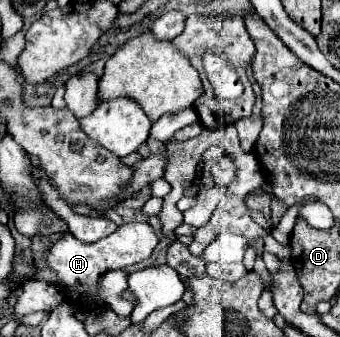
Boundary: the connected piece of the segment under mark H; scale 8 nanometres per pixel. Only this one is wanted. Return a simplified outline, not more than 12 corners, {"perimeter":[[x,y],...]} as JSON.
{"perimeter":[[123,224],[93,244],[69,232],[47,254],[73,302],[105,272],[145,260],[159,236]]}

